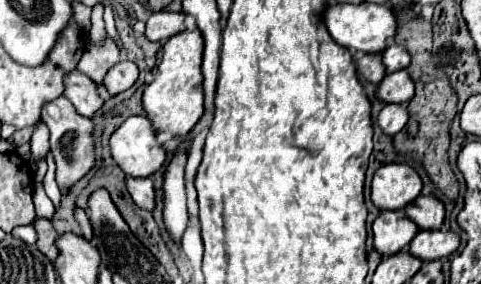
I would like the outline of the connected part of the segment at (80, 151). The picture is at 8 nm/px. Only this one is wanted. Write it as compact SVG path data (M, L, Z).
M60 95L42 107L42 119L50 129L50 147L56 157L56 181L60 191L66 191L74 181L78 181L94 165L94 143L92 143L92 121L76 111L72 103Z

